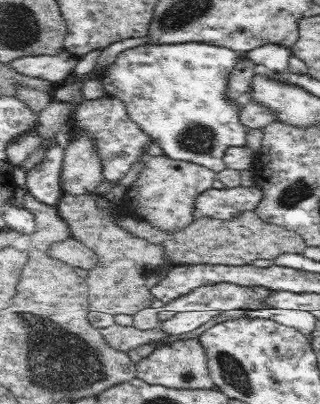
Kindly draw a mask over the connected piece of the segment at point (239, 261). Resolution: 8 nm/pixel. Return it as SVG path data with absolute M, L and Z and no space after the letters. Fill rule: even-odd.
M243 210L235 218L197 218L191 224L176 231L159 230L153 225L130 216L122 216L116 223L125 231L161 245L165 249L168 262L174 265L223 264L229 266L249 265L257 258L271 260L281 253L304 254L304 238L295 231L282 226L274 226L261 220L253 210Z

